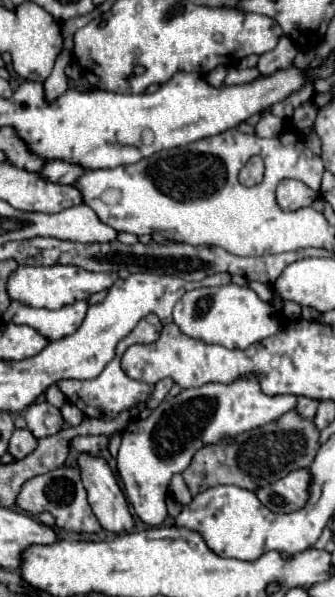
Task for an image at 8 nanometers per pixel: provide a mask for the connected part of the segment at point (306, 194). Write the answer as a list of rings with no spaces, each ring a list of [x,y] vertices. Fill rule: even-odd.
[[[283,180],[277,186],[277,202],[283,210],[299,210],[303,206],[311,206],[315,198],[319,198],[319,192],[311,190],[299,180]]]

